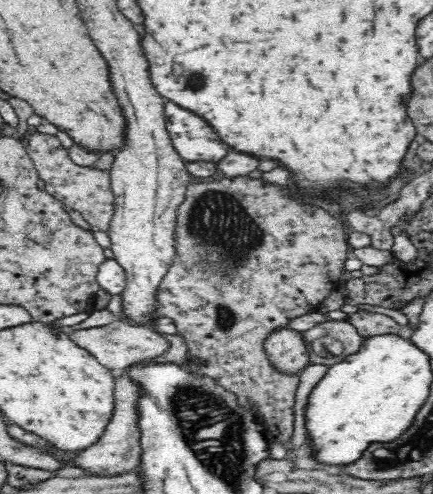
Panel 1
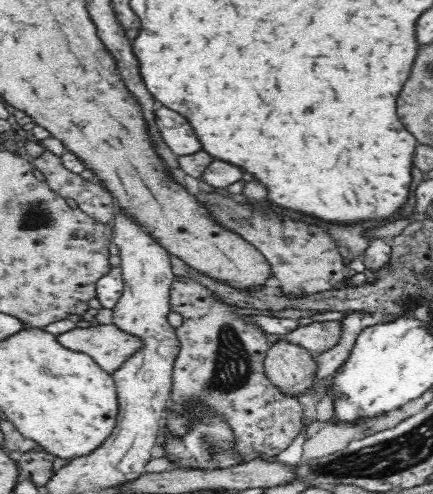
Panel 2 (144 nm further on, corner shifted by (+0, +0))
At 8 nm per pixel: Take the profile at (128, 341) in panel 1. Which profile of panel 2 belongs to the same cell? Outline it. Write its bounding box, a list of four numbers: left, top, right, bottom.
[58,324,144,374]

